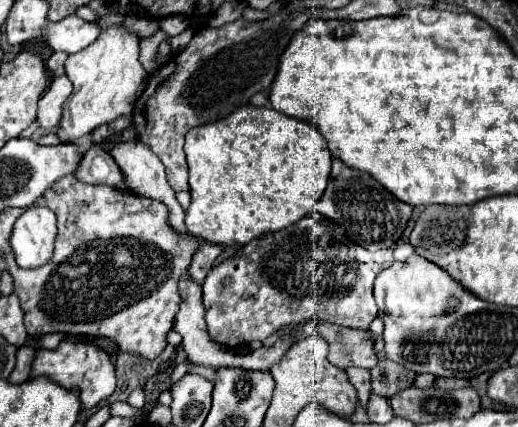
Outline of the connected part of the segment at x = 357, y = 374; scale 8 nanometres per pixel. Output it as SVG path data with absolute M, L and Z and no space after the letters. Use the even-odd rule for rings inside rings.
M349 367L347 369L347 377L349 377L349 383L357 389L359 405L367 407L367 401L369 401L369 395L371 395L371 377L369 377L369 371L361 369L361 367Z

